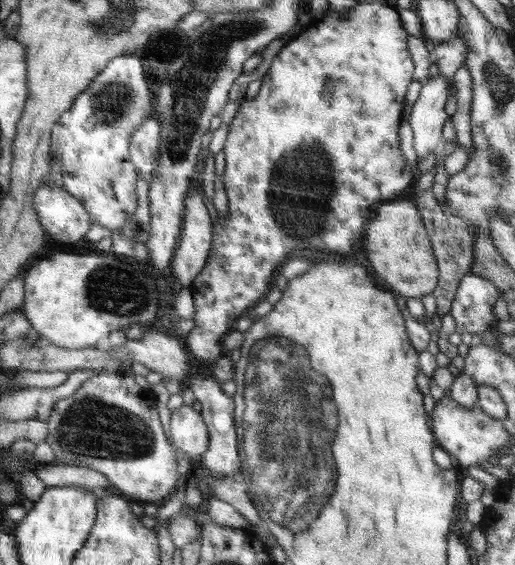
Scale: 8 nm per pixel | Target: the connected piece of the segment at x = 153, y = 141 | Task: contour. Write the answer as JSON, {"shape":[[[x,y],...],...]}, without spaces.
{"shape":[[[155,117],[146,118],[130,136],[129,160],[135,165],[139,179],[148,184],[154,181],[160,143],[160,122]]]}

